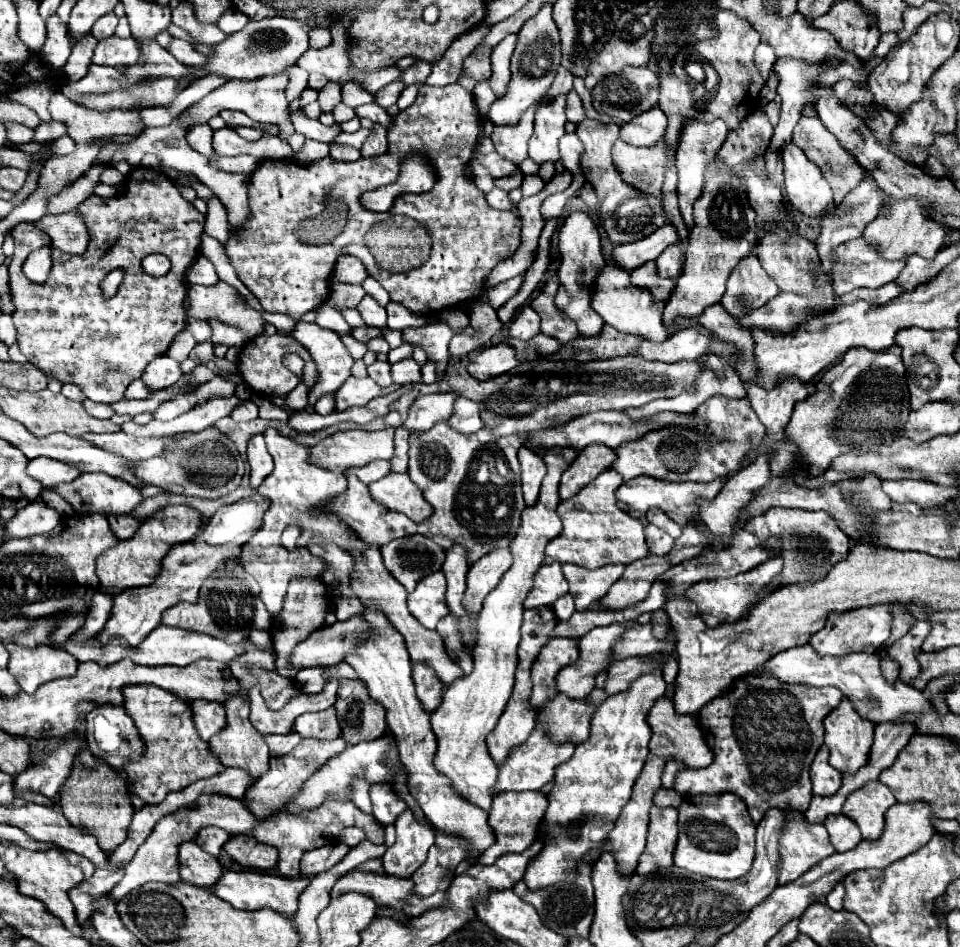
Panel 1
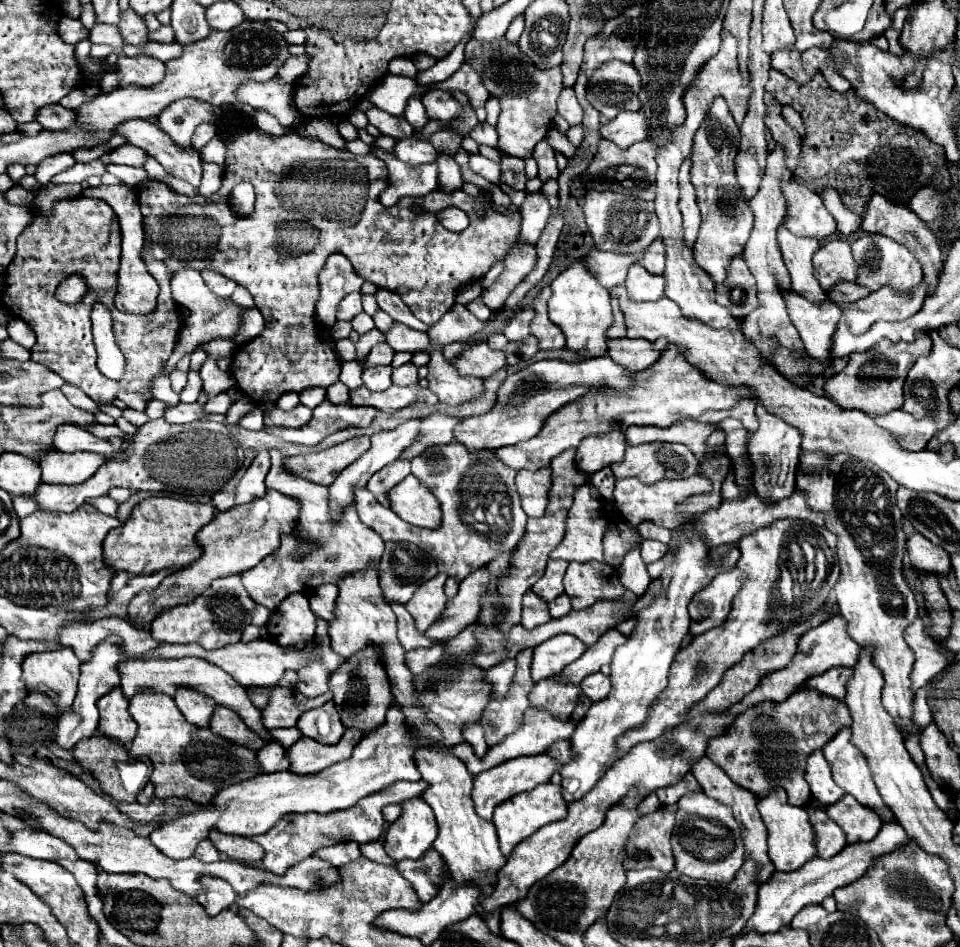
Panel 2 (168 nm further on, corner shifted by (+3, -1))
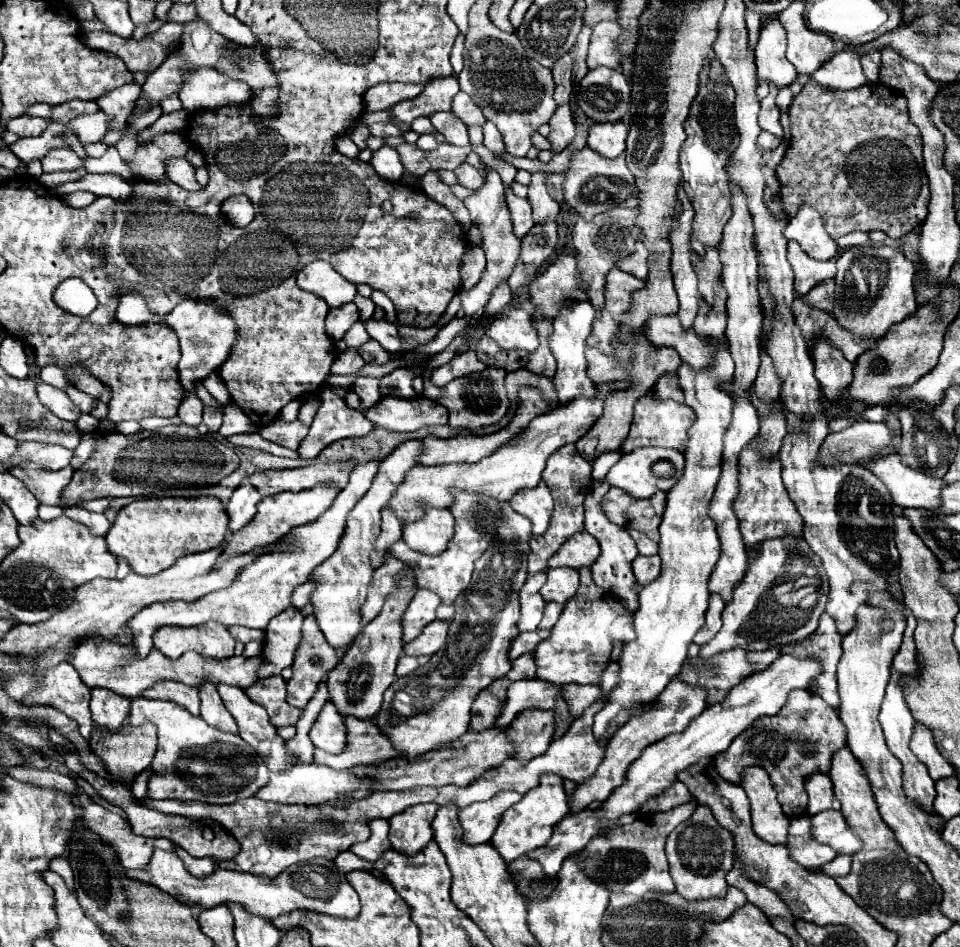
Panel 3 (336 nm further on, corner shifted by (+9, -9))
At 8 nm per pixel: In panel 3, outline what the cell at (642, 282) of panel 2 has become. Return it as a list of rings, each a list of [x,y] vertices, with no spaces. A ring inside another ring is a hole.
[[[612,268],[606,276],[606,286],[604,286],[604,296],[606,296],[606,310],[612,312],[614,316],[622,316],[630,310],[630,300],[632,292],[642,288],[642,280],[636,280],[632,274],[622,272],[618,268]]]

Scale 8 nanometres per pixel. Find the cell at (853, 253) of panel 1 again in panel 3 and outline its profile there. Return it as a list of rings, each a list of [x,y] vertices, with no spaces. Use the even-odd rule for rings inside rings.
[[[788,242],[788,262],[794,270],[794,288],[800,296],[808,294],[810,288],[820,284],[822,280],[836,276],[834,260],[826,260],[826,262],[812,260],[802,252],[800,244],[796,242]]]

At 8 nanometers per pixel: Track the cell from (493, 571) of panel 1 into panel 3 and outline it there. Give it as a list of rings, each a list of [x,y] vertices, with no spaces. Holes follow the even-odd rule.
[[[440,620],[430,622],[416,640],[404,644],[404,654],[408,654],[408,656],[422,656],[422,654],[432,656],[432,654],[436,654],[446,644],[448,626],[450,626],[450,622],[440,622]]]

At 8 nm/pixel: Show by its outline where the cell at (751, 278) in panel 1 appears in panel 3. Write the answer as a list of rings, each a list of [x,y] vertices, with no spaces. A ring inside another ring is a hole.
[[[706,248],[704,256],[696,256],[696,252],[692,252],[692,268],[696,268],[698,292],[704,296],[704,300],[708,304],[712,304],[712,282],[716,282],[722,272],[722,262],[718,256],[718,250]]]

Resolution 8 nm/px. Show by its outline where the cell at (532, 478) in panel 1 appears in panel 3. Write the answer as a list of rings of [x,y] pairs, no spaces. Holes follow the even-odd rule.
[[[540,482],[536,488],[526,488],[514,494],[510,500],[512,508],[532,520],[532,532],[544,534],[554,510],[554,502],[550,496],[550,490],[544,482]]]

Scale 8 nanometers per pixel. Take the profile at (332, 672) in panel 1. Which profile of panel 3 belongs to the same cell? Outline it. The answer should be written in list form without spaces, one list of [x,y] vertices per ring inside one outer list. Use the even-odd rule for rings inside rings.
[[[306,616],[302,626],[302,642],[292,662],[292,678],[288,680],[286,702],[296,708],[304,708],[314,696],[318,682],[336,666],[336,650],[324,640],[316,618]]]

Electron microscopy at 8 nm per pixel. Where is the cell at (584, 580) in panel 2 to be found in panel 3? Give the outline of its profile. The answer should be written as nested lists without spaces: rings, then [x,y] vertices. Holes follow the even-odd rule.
[[[580,568],[580,588],[574,598],[564,604],[560,620],[550,630],[550,636],[542,640],[534,652],[536,658],[536,678],[546,680],[550,684],[596,684],[600,686],[600,672],[610,662],[610,652],[614,642],[634,640],[632,618],[622,608],[620,602],[614,600],[610,592],[598,588],[592,580],[590,568]]]

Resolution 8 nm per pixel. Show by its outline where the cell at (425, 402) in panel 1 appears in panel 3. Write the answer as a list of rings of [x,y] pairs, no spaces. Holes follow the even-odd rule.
[[[368,462],[360,464],[352,470],[352,476],[346,484],[346,488],[336,496],[334,504],[314,522],[306,526],[298,526],[292,532],[286,534],[286,550],[284,552],[274,552],[274,554],[264,554],[256,558],[250,566],[240,570],[236,576],[234,584],[230,588],[210,592],[208,596],[184,604],[184,602],[166,602],[166,604],[152,604],[144,610],[140,610],[128,624],[134,632],[134,646],[136,646],[136,658],[148,656],[148,652],[154,648],[152,646],[152,634],[162,628],[162,626],[182,626],[182,628],[192,628],[192,626],[202,626],[210,620],[224,624],[226,628],[238,624],[238,626],[248,626],[256,630],[266,630],[268,622],[272,616],[278,616],[284,612],[284,608],[292,606],[292,592],[296,586],[304,584],[308,580],[308,572],[316,568],[316,564],[322,564],[332,552],[336,550],[336,544],[340,542],[340,536],[344,532],[344,520],[348,512],[354,508],[354,504],[364,496],[364,492],[370,488],[370,482],[378,470],[378,462]]]

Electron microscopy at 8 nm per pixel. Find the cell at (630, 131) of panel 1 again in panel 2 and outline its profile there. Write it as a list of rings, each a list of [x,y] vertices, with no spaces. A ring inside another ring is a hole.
[[[642,110],[638,112],[620,112],[614,120],[608,120],[602,124],[600,134],[602,138],[614,142],[618,148],[628,148],[634,142],[648,138],[648,124],[646,114]]]

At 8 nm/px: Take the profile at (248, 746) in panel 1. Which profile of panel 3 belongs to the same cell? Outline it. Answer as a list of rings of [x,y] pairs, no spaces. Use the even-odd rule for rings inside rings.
[[[204,682],[202,686],[198,686],[198,692],[200,692],[200,716],[210,726],[214,726],[214,728],[218,728],[222,732],[236,734],[238,732],[236,722],[234,722],[232,714],[220,702],[216,686],[212,682]]]

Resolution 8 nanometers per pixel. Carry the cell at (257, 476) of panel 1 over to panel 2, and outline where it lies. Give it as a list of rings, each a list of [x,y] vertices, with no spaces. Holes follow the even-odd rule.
[[[262,450],[254,456],[250,468],[246,470],[244,478],[236,488],[236,504],[248,504],[256,498],[262,498],[262,494],[266,492],[264,478],[268,470],[270,470],[270,456],[266,450]]]

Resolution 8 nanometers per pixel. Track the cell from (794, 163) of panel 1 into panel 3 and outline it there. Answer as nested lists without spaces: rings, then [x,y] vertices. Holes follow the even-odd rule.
[[[802,206],[800,212],[788,220],[784,236],[796,240],[814,260],[832,260],[838,256],[838,244],[828,236],[820,214],[810,206]]]

